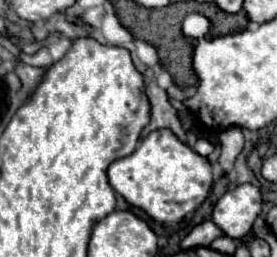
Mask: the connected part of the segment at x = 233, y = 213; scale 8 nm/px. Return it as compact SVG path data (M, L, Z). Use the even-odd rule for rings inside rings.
M237 185L229 189L213 207L213 221L229 237L243 237L251 231L253 221L261 213L261 193L255 185Z

